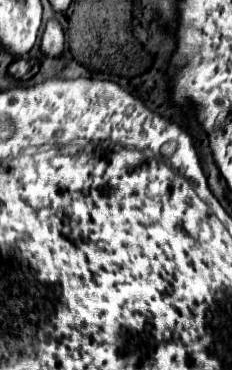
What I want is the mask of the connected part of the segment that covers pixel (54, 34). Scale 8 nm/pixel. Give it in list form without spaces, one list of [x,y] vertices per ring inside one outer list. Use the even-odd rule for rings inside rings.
[[[56,17],[46,23],[46,29],[44,29],[42,45],[40,47],[50,57],[58,57],[62,53],[62,47],[64,47],[64,31],[62,31],[62,25],[60,25],[60,21]]]

